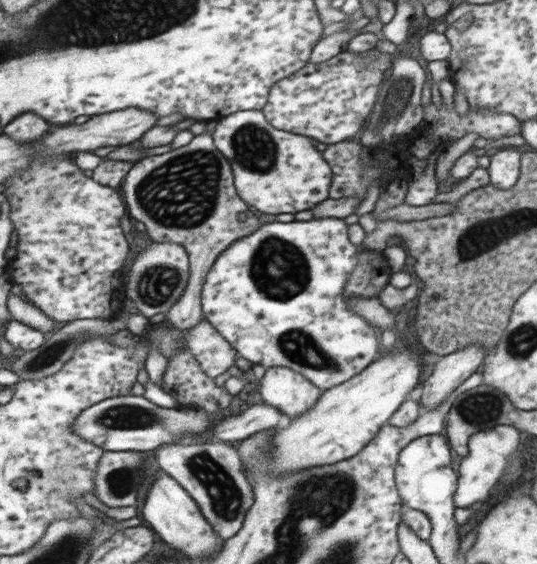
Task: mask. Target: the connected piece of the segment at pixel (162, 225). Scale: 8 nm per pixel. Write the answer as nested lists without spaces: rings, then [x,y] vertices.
[[[199,134],[191,139],[191,144],[171,150],[164,154],[149,156],[127,172],[123,182],[123,196],[127,196],[127,208],[130,209],[131,219],[141,221],[146,226],[147,234],[155,243],[177,243],[185,248],[190,262],[190,275],[183,294],[166,313],[166,319],[181,332],[186,332],[204,320],[201,308],[201,295],[206,274],[217,260],[217,257],[231,247],[233,242],[247,237],[255,232],[261,224],[253,210],[237,196],[233,186],[233,172],[227,158],[215,146],[212,134]]]

